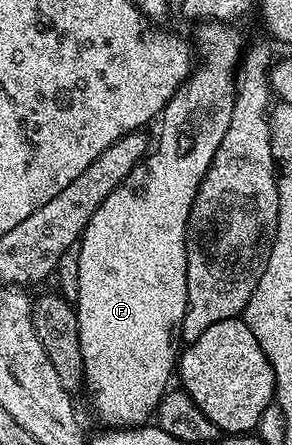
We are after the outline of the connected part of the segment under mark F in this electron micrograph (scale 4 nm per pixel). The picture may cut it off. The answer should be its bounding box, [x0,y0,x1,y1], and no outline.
[76,21,244,429]

